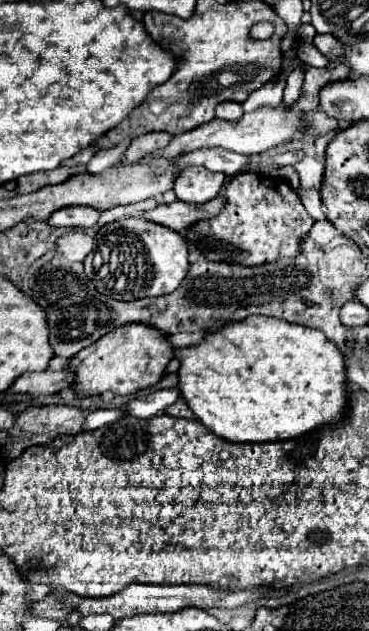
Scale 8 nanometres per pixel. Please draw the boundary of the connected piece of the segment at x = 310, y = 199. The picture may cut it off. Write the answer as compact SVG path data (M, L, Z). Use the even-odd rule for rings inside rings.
M298 188L298 196L306 208L306 212L314 218L314 220L324 220L324 208L322 208L322 200L320 200L320 192L310 188L310 190L304 190L304 188Z

